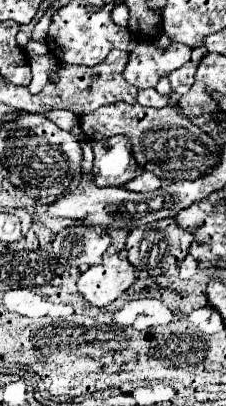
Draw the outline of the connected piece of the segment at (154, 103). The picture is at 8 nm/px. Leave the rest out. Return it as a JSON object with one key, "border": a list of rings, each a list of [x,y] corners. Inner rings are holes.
{"border":[[[146,89],[146,91],[138,91],[137,102],[146,107],[162,108],[170,106],[172,97],[164,97],[160,95],[156,89]]]}

